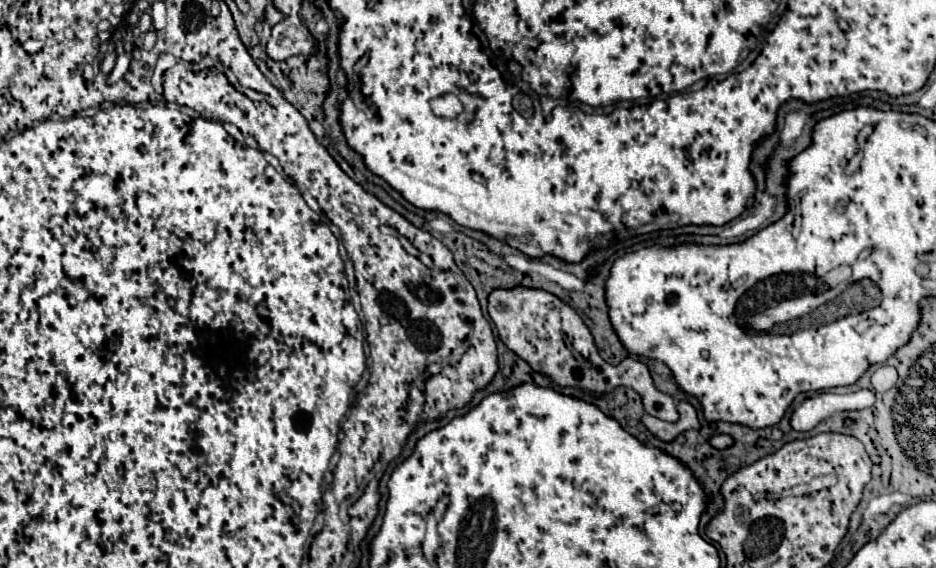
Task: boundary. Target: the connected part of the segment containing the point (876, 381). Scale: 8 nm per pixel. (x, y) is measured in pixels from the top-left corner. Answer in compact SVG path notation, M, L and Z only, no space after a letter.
M882 364L872 374L872 386L874 386L874 390L890 390L896 384L896 380L898 380L898 372L896 372L894 366Z

